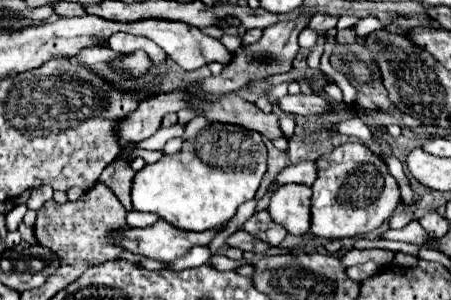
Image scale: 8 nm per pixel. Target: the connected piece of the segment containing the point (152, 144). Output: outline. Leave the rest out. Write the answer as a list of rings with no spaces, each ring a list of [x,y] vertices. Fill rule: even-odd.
[[[175,124],[169,128],[161,127],[153,136],[136,144],[135,149],[162,150],[163,145],[174,137],[182,137],[185,125]]]

